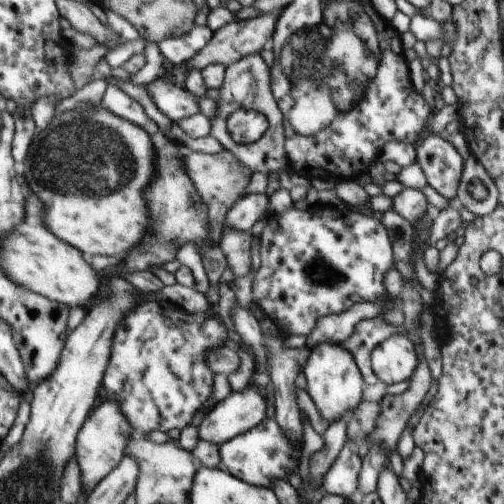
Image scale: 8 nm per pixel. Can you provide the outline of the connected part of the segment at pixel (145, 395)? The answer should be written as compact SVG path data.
M145 300L143 303L139 303L134 311L129 311L122 320L122 323L118 324L117 331L114 332L113 344L111 348L113 349L110 356L109 363L107 363L105 374L102 376L102 386L106 394L105 398L117 401L120 404L121 412L126 416L126 419L130 422L132 426L133 433L138 436L146 436L151 430L160 430L161 432L167 432L171 428L175 430L185 428L189 425L191 417L195 414L198 408L200 408L209 396L211 395L211 386L213 382L213 373L209 370L205 362L205 356L213 347L223 346L223 340L227 339L227 333L225 328L221 326L221 323L212 316L188 313L185 309L181 307L176 307L168 302L161 302L155 300Z

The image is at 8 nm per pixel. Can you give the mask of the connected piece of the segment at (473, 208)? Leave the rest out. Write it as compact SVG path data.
M471 154L462 165L455 195L456 205L465 207L476 217L488 215L497 205L498 190L492 178Z

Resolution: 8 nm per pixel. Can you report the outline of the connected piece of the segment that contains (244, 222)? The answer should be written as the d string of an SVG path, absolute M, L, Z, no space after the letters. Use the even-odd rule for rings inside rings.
M247 193L238 203L234 204L225 218L220 230L223 227L234 231L247 232L251 226L259 220L264 213L267 213L268 198L264 194Z

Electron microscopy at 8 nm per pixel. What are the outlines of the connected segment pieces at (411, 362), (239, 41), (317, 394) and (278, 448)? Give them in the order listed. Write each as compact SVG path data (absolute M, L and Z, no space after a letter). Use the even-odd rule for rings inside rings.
M391 335L370 352L371 370L386 385L409 380L418 360L412 340L401 335Z
M275 10L273 12L261 13L261 15L251 20L238 20L213 31L211 40L201 50L198 50L197 54L186 60L186 66L189 69L197 69L198 71L207 65L220 64L226 67L231 63L237 62L245 55L260 52L274 32L278 14L279 11Z
M321 342L310 349L306 363L302 366L306 382L305 392L311 397L320 415L329 422L347 419L361 402L362 376L351 356L340 343Z
M265 417L263 420L261 420L261 422L258 425L255 425L253 426L253 428L250 428L249 430L246 430L245 432L242 432L241 434L238 434L233 438L226 440L223 444L220 444L218 446L218 453L220 456L221 464L225 466L225 470L227 470L228 473L231 473L231 476L237 477L239 480L242 480L247 484L252 484L252 485L255 485L256 487L265 487L266 489L269 489L275 481L278 481L281 479L287 481L288 476L291 473L297 472L297 463L298 463L298 458L301 450L301 445L302 445L302 434L301 434L301 444L298 445L294 441L291 441L290 438L287 438L286 433L284 433L282 429L279 428L278 421L276 421L274 418Z

